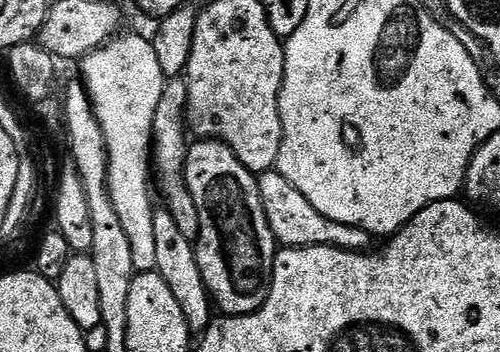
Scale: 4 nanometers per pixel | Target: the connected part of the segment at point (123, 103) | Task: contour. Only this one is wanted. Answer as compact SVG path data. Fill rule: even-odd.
M118 34L102 48L83 57L80 66L80 79L88 90L94 113L104 130L110 155L112 206L116 206L116 214L120 214L128 242L132 242L135 269L153 272L156 269L156 205L150 201L153 119L168 77L160 68L160 58L156 58L153 43L142 36Z

